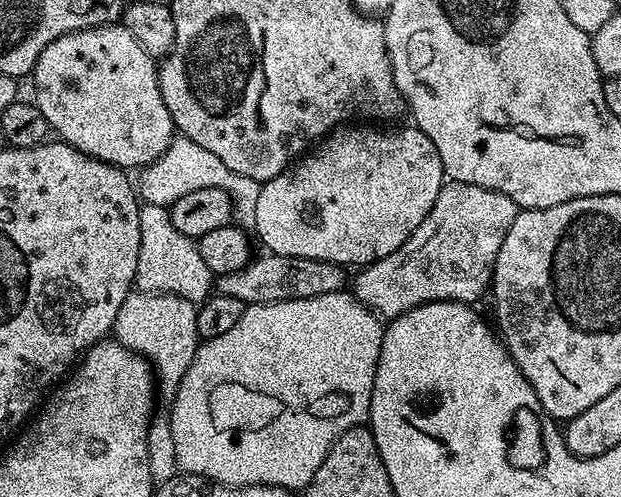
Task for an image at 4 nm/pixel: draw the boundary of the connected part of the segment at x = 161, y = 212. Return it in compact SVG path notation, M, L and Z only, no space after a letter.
M143 204L140 217L140 250L137 258L135 288L154 294L180 294L200 305L213 294L216 277L201 256L198 242L180 233L172 224L169 208Z

